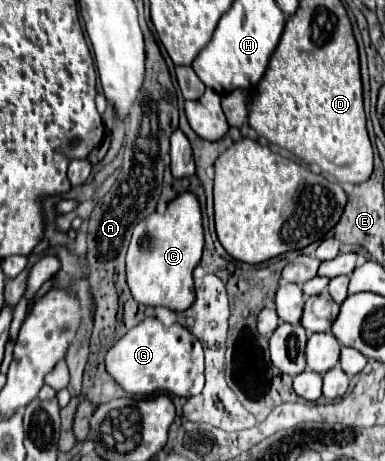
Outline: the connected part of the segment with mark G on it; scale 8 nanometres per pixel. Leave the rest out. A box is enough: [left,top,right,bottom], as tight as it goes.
[105,317,205,397]

